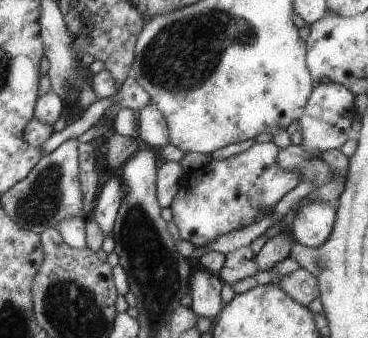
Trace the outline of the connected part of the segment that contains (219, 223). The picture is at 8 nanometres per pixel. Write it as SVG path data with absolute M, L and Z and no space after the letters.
M272 142L255 143L240 154L231 155L221 160L210 160L198 170L183 172L180 176L178 192L170 202L171 221L178 228L179 238L190 242L195 248L206 246L218 236L244 228L258 221L266 212L272 211L274 205L286 192L300 182L298 172L282 171L276 166L278 148Z

